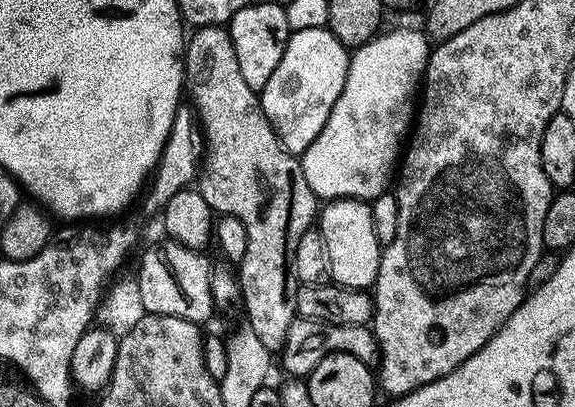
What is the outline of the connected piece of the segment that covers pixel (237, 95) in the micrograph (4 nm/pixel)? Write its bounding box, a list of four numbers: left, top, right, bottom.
[186,27,318,353]

